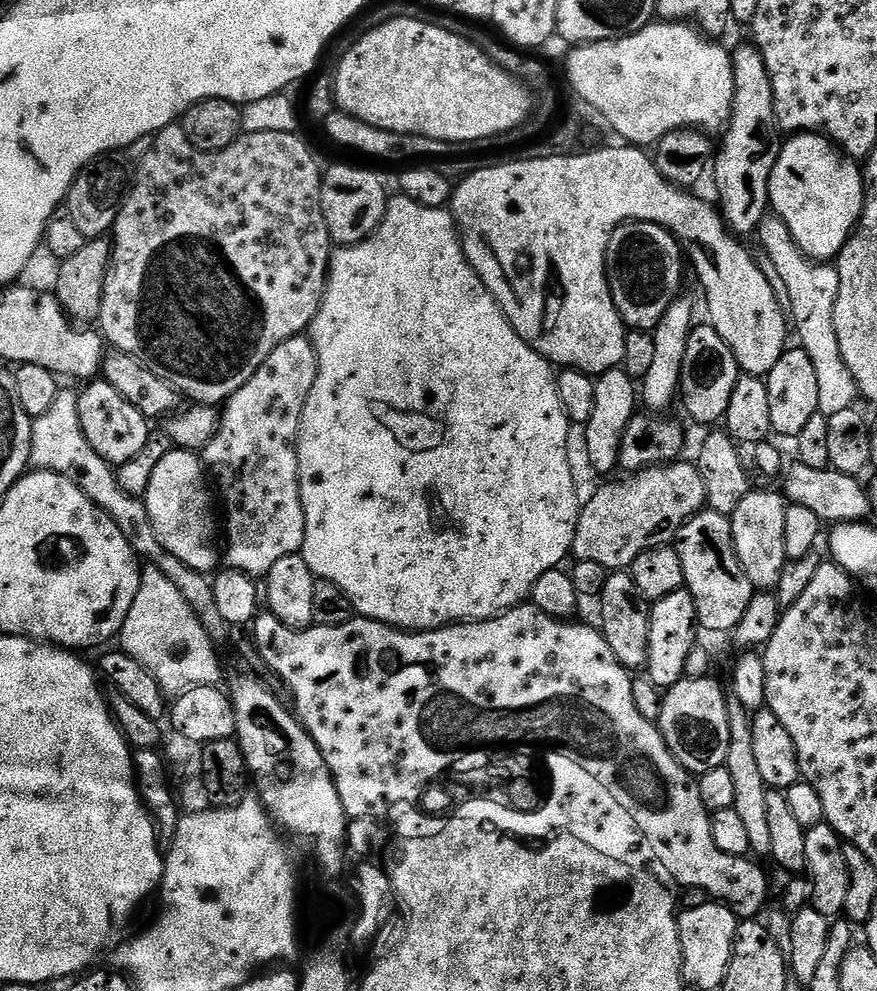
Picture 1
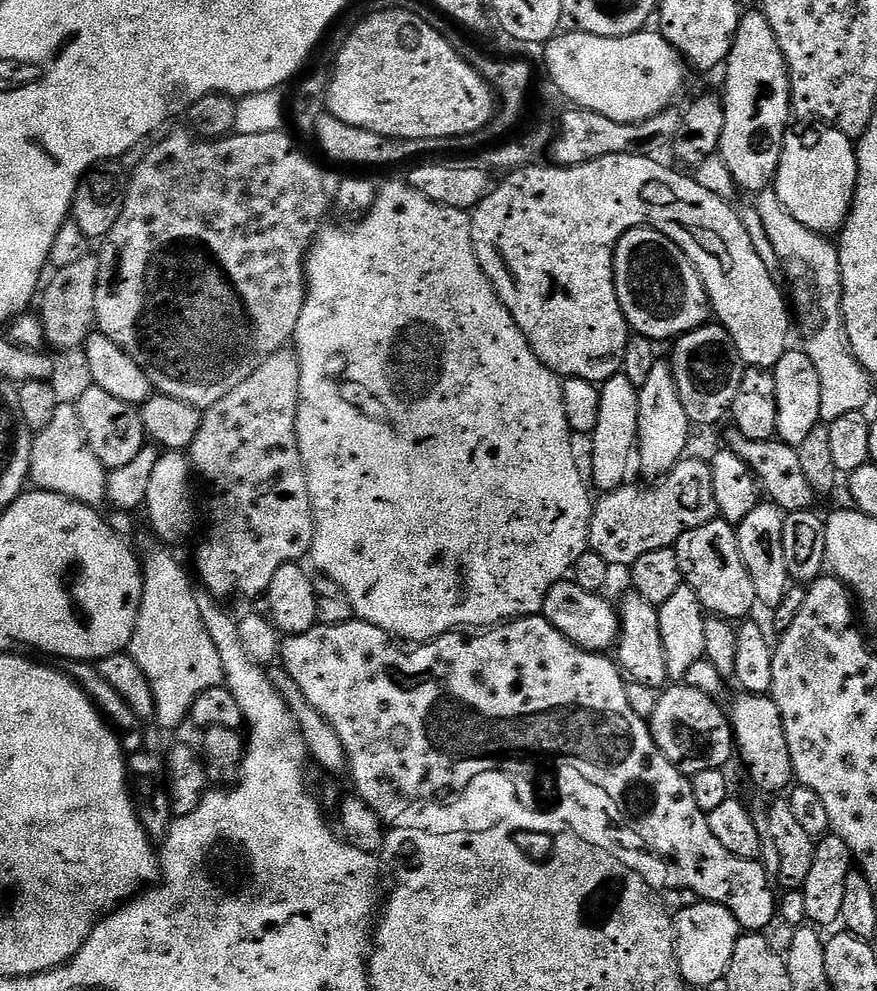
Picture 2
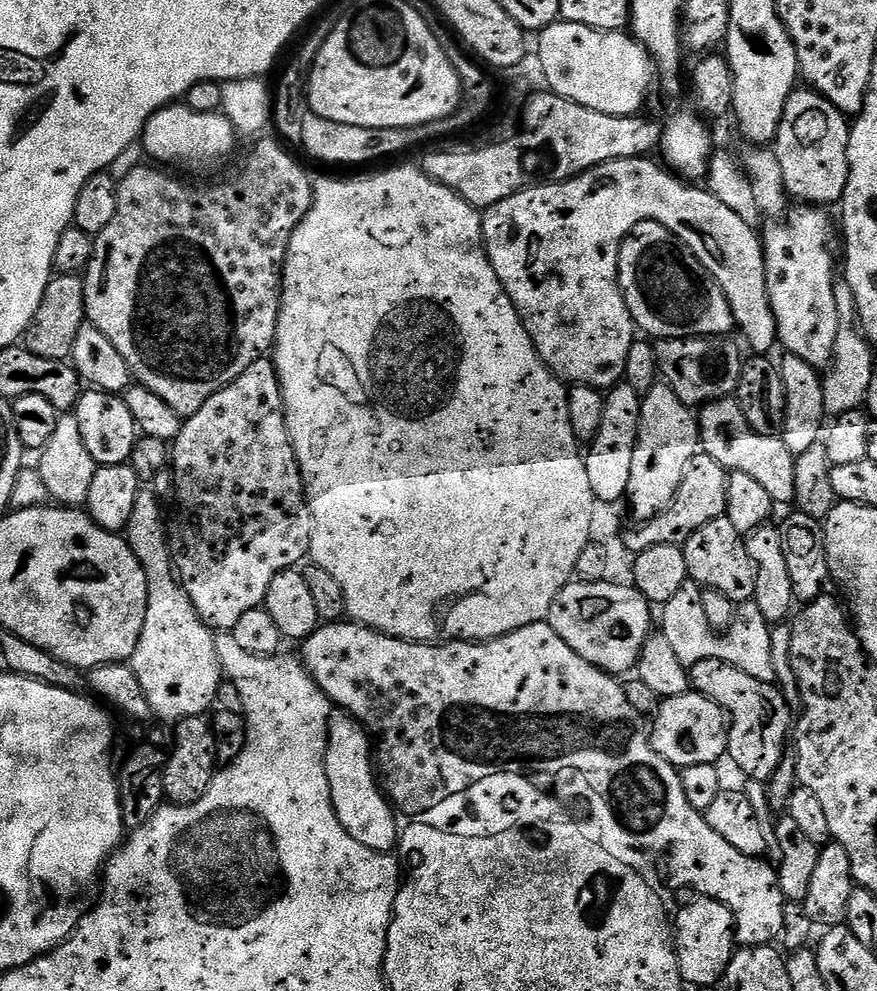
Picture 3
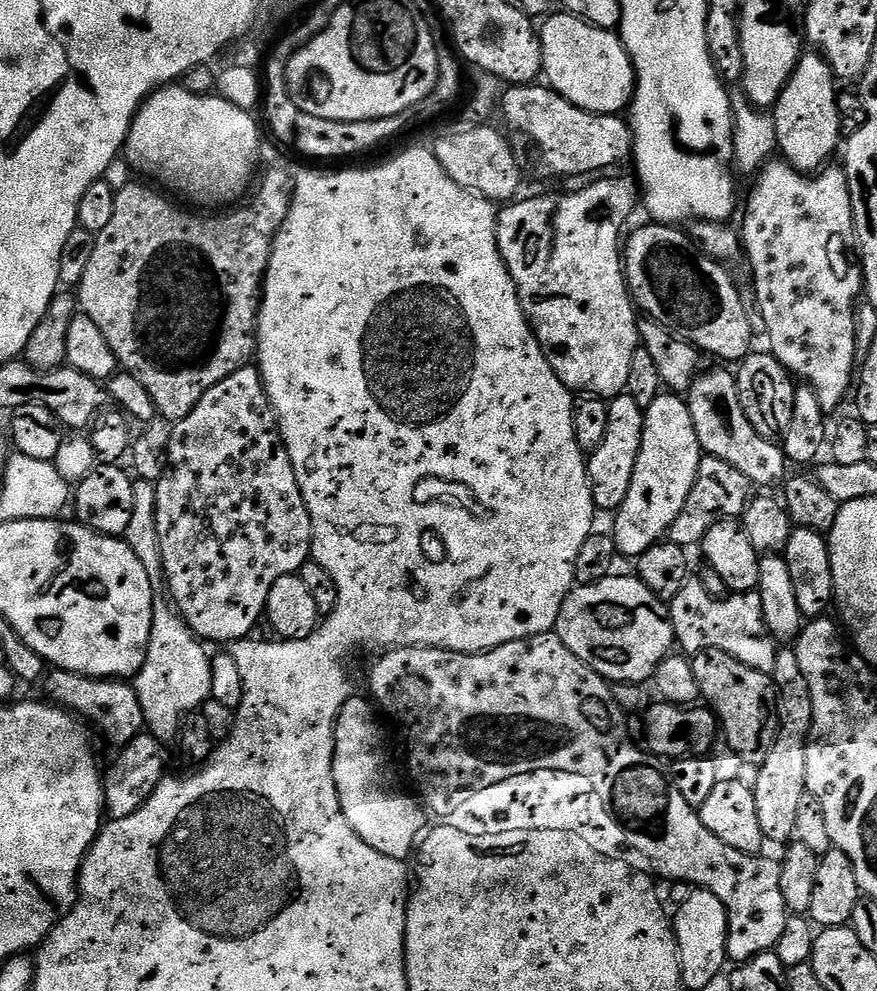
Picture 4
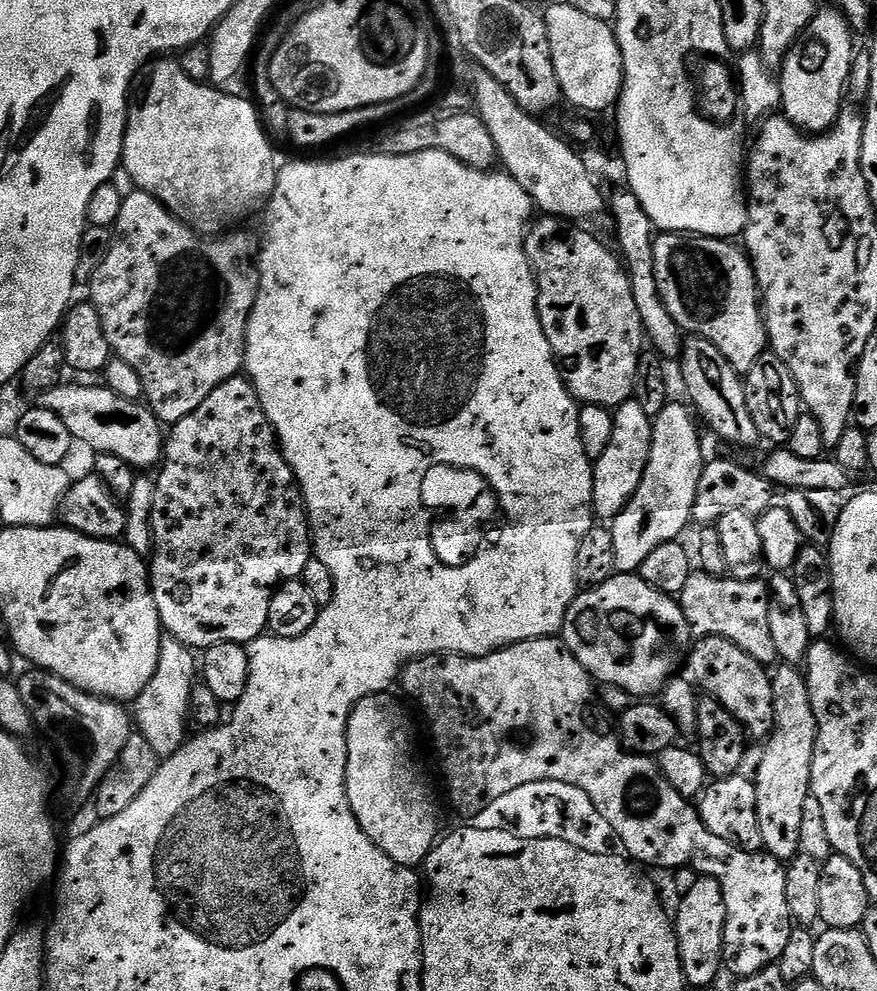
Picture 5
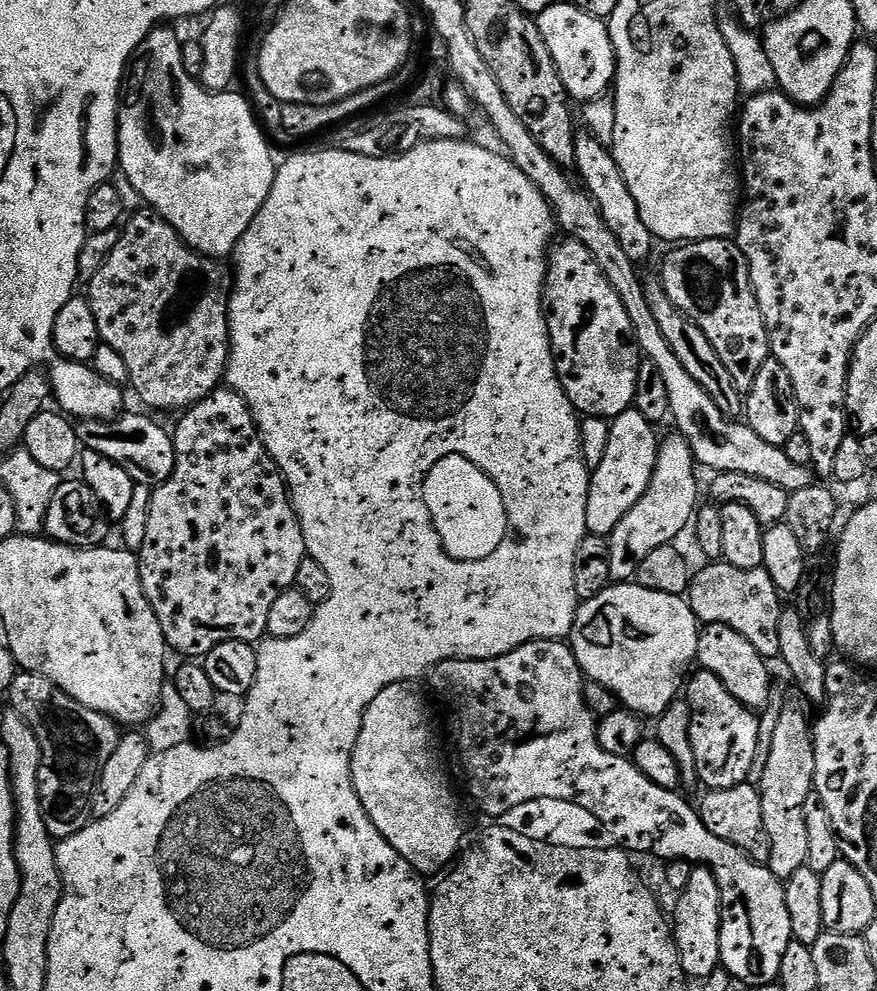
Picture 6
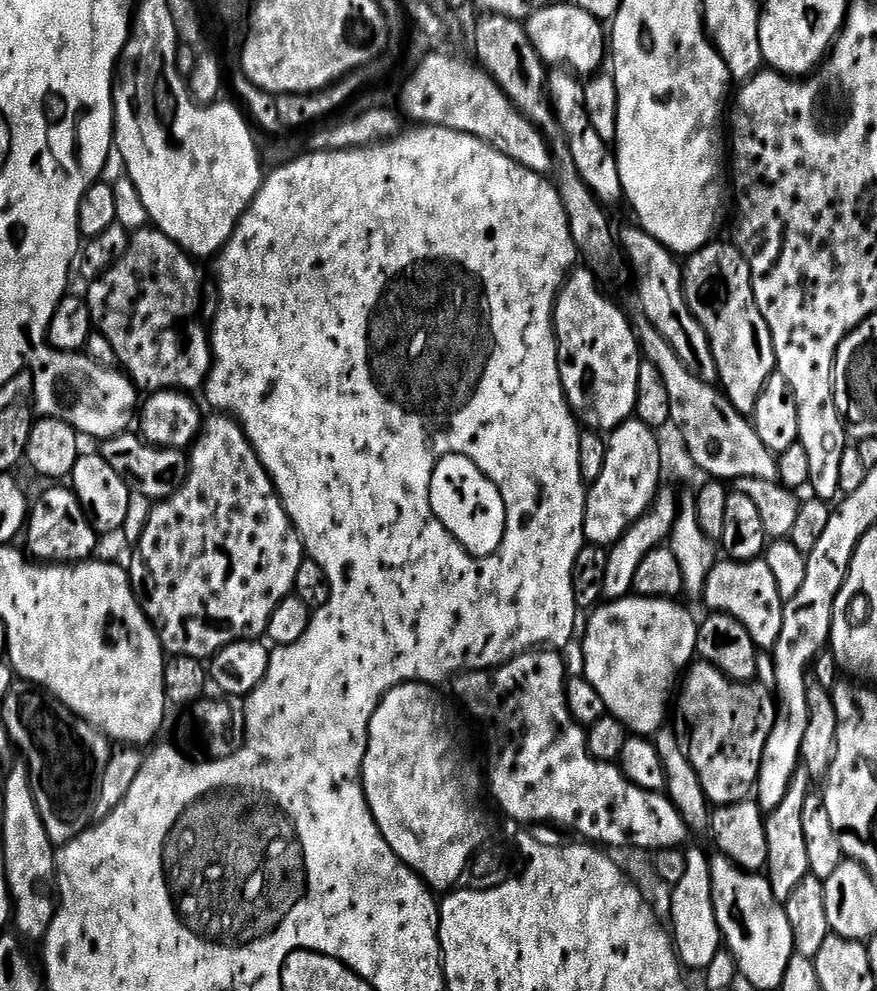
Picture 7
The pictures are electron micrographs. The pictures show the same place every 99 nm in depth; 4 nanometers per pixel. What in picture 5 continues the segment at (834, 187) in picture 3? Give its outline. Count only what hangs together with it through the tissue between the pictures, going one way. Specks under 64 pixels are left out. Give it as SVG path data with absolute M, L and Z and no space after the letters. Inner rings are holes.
M817 11L804 32L797 38L792 49L784 56L784 63L778 72L780 81L780 108L783 115L795 128L805 134L819 134L828 131L840 117L844 100L844 87L848 84L848 75L852 72L852 32L848 29L845 13Z

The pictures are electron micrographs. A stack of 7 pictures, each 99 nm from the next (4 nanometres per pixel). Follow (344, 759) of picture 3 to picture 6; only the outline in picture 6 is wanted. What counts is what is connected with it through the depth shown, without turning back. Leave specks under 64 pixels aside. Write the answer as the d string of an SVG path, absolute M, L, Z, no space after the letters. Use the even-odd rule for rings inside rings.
M395 684L382 690L382 694L370 702L358 742L354 746L352 781L370 822L378 826L382 838L386 838L386 842L390 842L390 846L394 846L394 850L398 850L398 854L410 862L412 869L421 874L443 873L461 851L464 820L452 809L456 804L456 792L447 774L440 769L440 756L434 749L428 748L428 708L412 688L415 687Z

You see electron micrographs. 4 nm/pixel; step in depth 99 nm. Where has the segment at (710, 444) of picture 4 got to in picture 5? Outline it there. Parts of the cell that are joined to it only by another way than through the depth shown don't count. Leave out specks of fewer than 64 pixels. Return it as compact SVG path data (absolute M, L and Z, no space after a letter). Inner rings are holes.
M689 335L681 347L678 357L679 364L680 376L684 379L685 386L688 387L689 398L692 399L693 405L691 404L691 407L702 424L702 419L704 419L705 426L718 439L725 440L726 443L733 444L736 448L752 448L756 443L761 443L762 437L758 426L754 426L754 422L750 418L750 410L746 406L746 394L744 393L744 381L741 373L736 372L734 366L730 366L730 362L726 362L726 358L722 358L718 346L706 342L701 336Z

